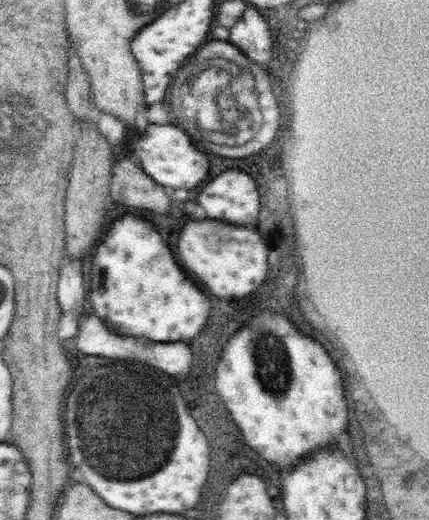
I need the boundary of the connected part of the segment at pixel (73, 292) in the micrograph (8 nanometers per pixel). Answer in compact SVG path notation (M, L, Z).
M65 256L59 268L59 281L57 286L57 299L62 314L66 312L86 312L84 308L84 274L74 266L74 260Z

